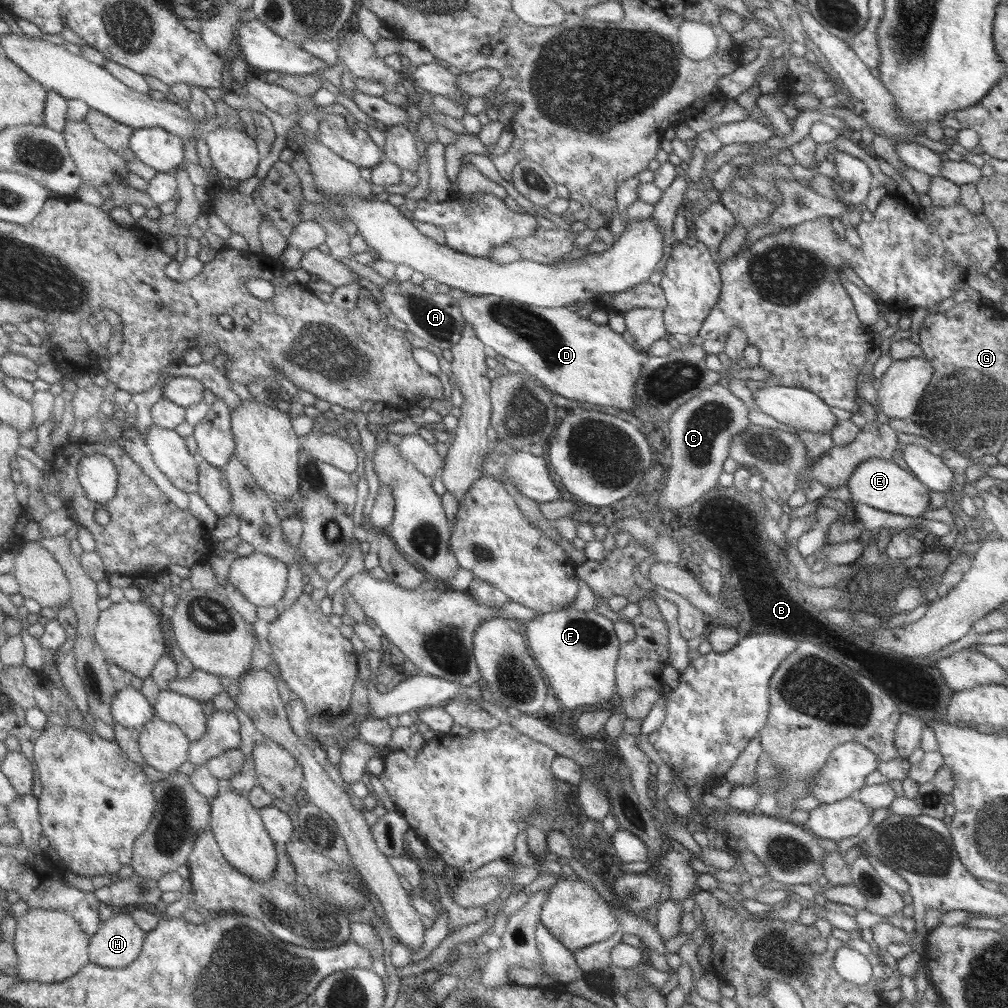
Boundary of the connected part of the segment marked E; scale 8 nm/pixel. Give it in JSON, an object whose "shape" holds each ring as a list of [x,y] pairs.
{"shape":[[[868,458],[855,467],[845,482],[851,502],[866,504],[871,508],[909,518],[920,517],[929,507],[929,490],[910,472],[881,458]]]}

